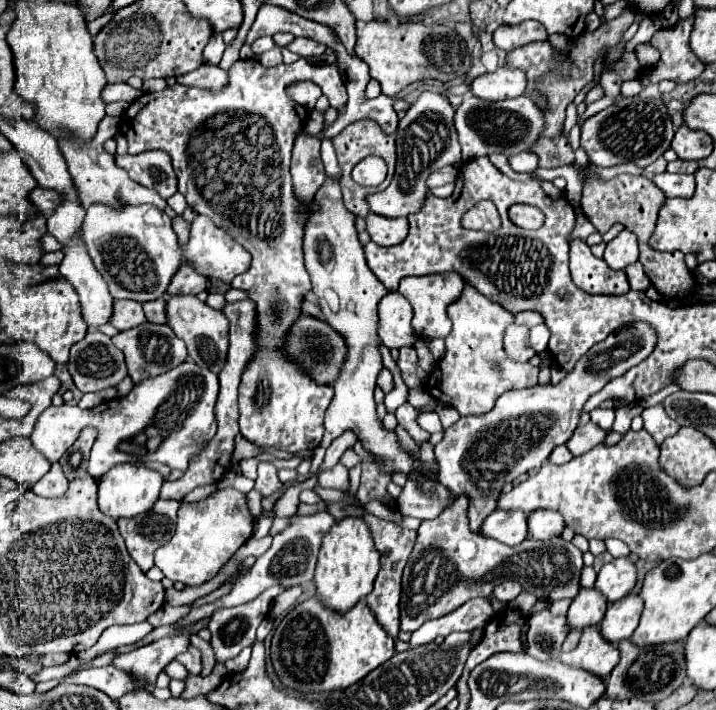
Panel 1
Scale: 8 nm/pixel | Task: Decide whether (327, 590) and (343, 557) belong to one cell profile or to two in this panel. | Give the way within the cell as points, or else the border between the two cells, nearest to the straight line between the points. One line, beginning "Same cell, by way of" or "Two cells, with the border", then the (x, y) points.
Same cell, by way of (331, 579)

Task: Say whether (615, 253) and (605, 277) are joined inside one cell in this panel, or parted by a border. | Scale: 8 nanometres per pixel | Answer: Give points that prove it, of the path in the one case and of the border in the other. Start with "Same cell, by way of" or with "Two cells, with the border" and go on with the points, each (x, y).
Two cells, with the border (603, 259), (606, 261), (607, 267), (612, 268), (612, 270), (625, 271)

